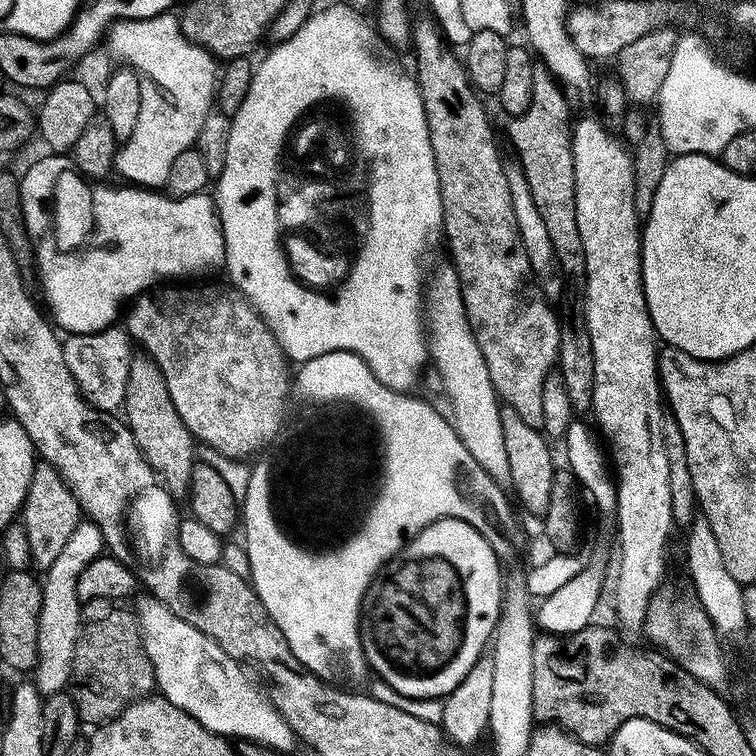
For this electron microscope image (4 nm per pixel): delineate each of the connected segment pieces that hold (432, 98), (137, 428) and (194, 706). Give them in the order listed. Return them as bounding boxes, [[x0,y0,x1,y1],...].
[[411,14,560,429],[122,354,198,498],[138,599,298,754]]

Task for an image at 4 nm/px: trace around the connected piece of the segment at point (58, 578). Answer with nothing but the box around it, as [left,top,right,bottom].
[34,518,105,697]

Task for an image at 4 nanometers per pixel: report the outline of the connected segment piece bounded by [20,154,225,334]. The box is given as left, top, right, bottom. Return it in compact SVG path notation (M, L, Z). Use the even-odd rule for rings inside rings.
M64 154L40 157L44 164L33 159L24 176L22 172L22 210L28 232L32 235L32 245L36 248L36 264L40 268L40 280L44 283L44 296L48 299L47 311L54 320L56 315L55 323L61 329L64 327L65 333L100 332L111 328L119 316L121 319L125 305L140 293L157 287L161 282L179 281L176 280L179 276L204 276L215 268L225 267L224 231L211 195L173 198L168 194L159 196L152 192L156 190L144 186L107 188L107 183L100 182L93 187L87 179L80 184L81 180L72 180L72 176L56 176L56 180L60 180L60 188L56 188L56 200L52 200L52 188L48 188L48 192L40 192L36 184L44 184L44 180L52 184L52 172L60 172L60 168L64 168ZM52 208L72 212L72 224L68 224L68 228L60 228L60 244L64 244L60 252L52 252Z

